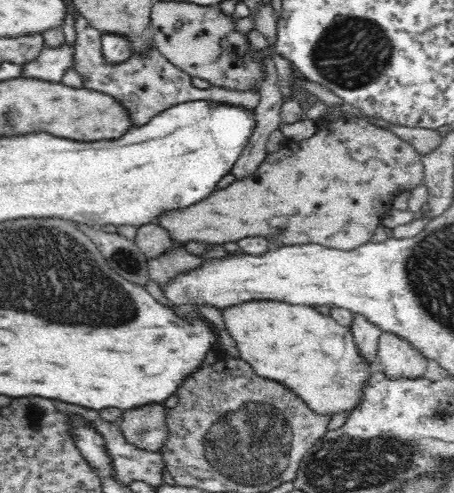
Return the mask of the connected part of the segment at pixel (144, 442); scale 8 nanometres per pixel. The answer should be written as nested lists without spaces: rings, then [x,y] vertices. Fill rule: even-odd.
[[[152,402],[124,411],[119,425],[125,439],[145,451],[160,452],[169,437],[165,402]]]

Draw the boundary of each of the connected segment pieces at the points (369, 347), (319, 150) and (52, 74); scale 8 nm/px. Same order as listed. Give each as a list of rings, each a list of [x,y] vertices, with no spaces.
[[[356,313],[353,314],[353,323],[350,329],[361,358],[364,358],[364,361],[370,365],[370,371],[376,370],[378,367],[378,343],[383,332]]]
[[[350,114],[344,116],[342,120],[336,120],[334,123],[325,120],[317,120],[315,123],[317,125],[317,131],[311,138],[300,142],[287,140],[276,154],[266,156],[266,159],[260,163],[256,173],[252,173],[243,179],[236,179],[227,188],[215,190],[208,198],[201,200],[198,204],[193,204],[184,210],[170,211],[170,214],[166,213],[166,216],[162,216],[157,222],[171,234],[171,237],[176,243],[186,243],[187,246],[191,241],[208,243],[210,245],[224,245],[227,242],[238,242],[243,238],[264,237],[273,247],[318,244],[330,249],[351,251],[360,247],[361,244],[370,242],[374,231],[378,226],[381,226],[383,218],[390,211],[392,206],[391,200],[394,200],[394,195],[398,195],[401,190],[411,191],[420,186],[420,184],[424,184],[425,174],[421,156],[407,141],[400,139],[400,137],[394,135],[390,130],[370,124],[368,120],[354,118]]]
[[[66,42],[57,49],[43,47],[34,60],[22,65],[18,77],[61,83],[66,68],[72,66],[74,54],[75,49]]]

